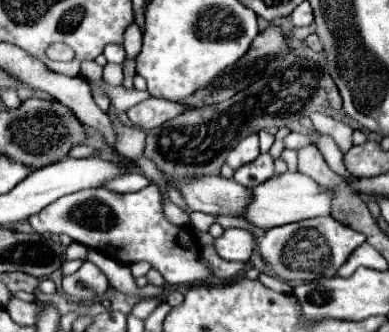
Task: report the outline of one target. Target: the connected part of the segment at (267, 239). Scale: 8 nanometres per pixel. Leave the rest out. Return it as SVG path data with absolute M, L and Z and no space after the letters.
M331 216L309 218L285 226L275 226L259 238L259 252L267 262L271 274L291 282L313 282L319 278L333 278L349 254L365 242L365 236Z

